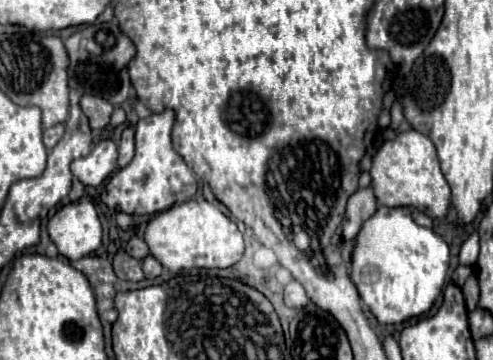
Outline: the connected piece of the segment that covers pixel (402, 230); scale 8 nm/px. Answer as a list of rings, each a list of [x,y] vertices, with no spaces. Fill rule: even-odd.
[[[378,207],[356,239],[350,277],[378,323],[394,325],[430,311],[442,293],[448,263],[446,241],[436,231],[416,225],[408,207]]]

